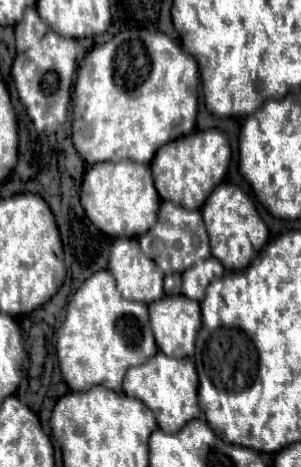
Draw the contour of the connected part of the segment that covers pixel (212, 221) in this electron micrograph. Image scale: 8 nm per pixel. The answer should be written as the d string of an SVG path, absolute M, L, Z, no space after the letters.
M220 183L220 187L216 187L216 191L212 191L212 195L206 199L202 217L210 235L210 251L216 259L220 259L226 271L242 271L244 267L248 267L252 257L268 241L266 223L260 219L250 195L246 195L238 185Z

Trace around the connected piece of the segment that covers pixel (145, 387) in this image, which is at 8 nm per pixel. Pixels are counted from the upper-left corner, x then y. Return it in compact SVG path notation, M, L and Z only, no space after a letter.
M158 351L148 363L130 367L124 377L124 393L128 397L140 399L156 417L156 423L166 433L176 433L184 423L202 417L202 411L198 407L198 375L192 359L174 359Z

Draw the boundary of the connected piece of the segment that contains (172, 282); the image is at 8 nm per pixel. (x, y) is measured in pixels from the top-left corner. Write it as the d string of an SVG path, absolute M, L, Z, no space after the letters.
M170 273L164 277L164 291L168 295L178 295L180 293L180 275L178 273Z

